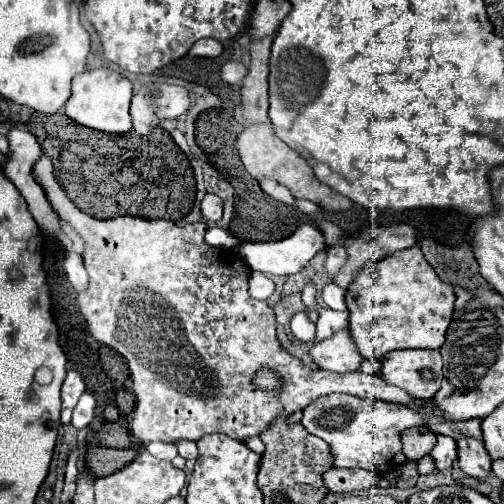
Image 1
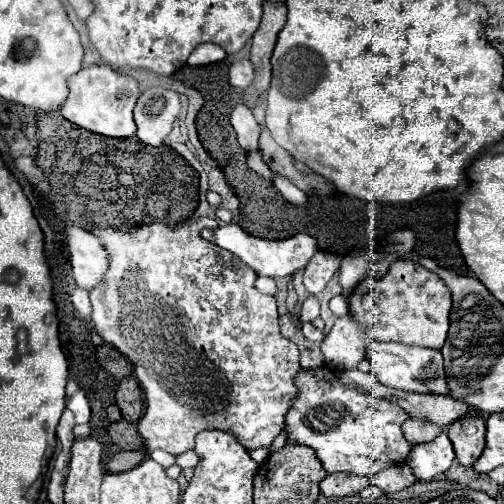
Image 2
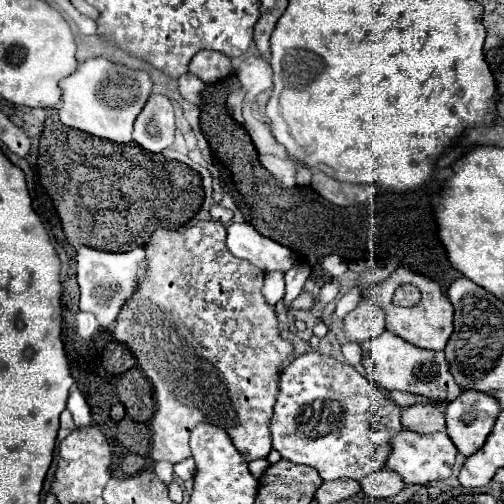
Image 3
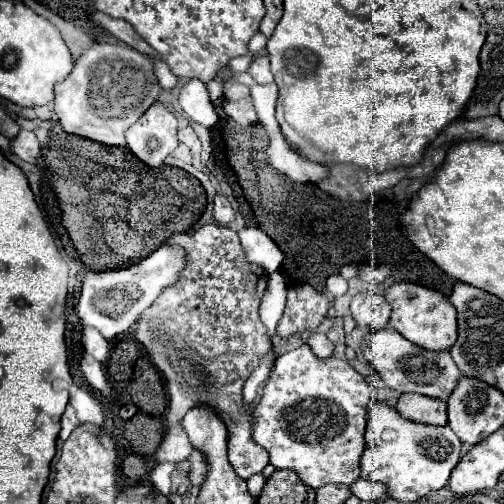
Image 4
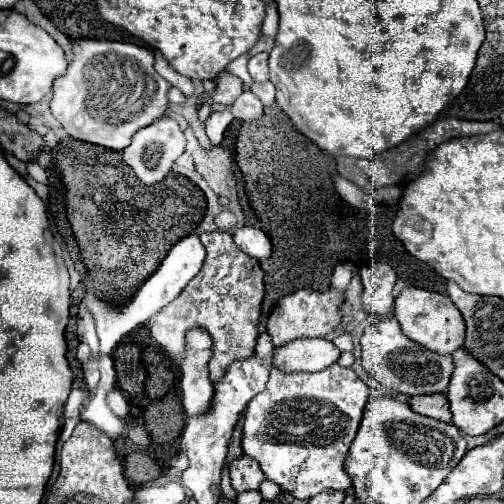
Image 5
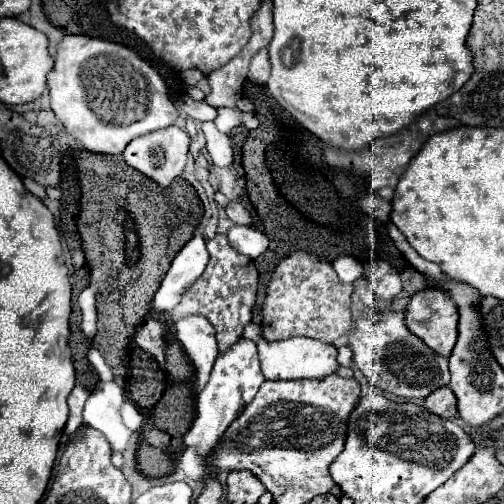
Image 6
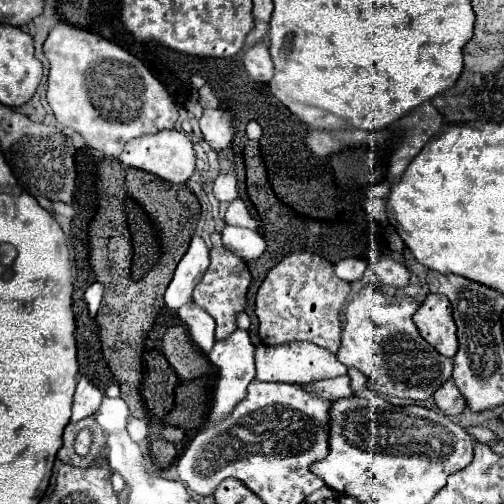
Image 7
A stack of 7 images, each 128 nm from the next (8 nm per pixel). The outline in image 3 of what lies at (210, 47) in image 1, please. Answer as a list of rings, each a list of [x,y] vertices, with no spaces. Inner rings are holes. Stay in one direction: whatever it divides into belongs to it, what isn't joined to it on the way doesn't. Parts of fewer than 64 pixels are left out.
[[[204,50],[198,52],[192,58],[190,64],[190,72],[194,76],[198,76],[202,82],[206,84],[218,84],[222,82],[226,76],[234,74],[234,66],[228,60],[228,56],[220,54],[220,52],[212,52],[212,50]]]

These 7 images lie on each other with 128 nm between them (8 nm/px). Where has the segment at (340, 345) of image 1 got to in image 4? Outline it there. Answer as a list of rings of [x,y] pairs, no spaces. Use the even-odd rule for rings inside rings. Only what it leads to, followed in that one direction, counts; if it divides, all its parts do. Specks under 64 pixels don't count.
[[[366,290],[366,292],[360,292],[358,296],[352,298],[352,304],[350,304],[350,310],[352,310],[352,316],[354,320],[364,328],[364,330],[378,330],[378,328],[384,328],[390,320],[390,312],[392,312],[392,306],[384,300],[384,296],[376,290]]]

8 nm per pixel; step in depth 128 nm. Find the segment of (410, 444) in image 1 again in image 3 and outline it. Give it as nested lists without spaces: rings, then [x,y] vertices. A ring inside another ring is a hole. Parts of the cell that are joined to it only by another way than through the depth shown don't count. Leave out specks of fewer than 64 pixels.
[[[414,404],[402,410],[402,426],[412,432],[442,432],[446,428],[444,414],[434,404]]]

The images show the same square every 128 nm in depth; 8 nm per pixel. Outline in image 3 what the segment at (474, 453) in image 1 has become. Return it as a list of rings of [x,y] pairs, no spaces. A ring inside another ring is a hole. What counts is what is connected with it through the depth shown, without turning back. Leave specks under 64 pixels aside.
[[[464,390],[446,406],[446,432],[460,454],[470,456],[482,448],[500,410],[494,396],[478,390]]]

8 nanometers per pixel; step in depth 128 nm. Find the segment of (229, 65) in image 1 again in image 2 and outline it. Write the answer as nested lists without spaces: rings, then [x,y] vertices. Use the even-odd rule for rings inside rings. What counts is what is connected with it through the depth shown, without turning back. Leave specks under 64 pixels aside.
[[[238,60],[230,66],[230,84],[232,86],[240,90],[248,90],[252,80],[254,80],[254,66],[250,60]]]

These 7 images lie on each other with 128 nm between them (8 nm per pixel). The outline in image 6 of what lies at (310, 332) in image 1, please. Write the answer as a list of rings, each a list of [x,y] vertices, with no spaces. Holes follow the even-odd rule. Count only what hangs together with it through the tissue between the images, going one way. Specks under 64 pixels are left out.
[[[342,256],[334,262],[334,270],[342,282],[354,282],[364,272],[364,266],[352,256]]]

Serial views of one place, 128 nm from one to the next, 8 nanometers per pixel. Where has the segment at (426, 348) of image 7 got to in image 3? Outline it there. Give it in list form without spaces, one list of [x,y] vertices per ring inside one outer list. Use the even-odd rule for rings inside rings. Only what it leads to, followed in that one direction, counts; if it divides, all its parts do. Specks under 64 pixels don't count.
[[[388,330],[376,338],[362,342],[360,346],[362,365],[366,368],[370,380],[384,390],[400,390],[400,392],[426,396],[430,400],[448,400],[448,402],[460,396],[462,392],[462,388],[456,384],[454,376],[450,374],[444,352],[418,348]]]

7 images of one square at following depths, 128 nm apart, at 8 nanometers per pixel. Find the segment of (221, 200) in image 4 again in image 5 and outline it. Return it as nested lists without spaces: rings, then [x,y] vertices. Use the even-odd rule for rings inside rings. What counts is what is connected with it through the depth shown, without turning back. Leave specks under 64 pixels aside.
[[[222,210],[218,216],[216,216],[216,224],[220,230],[232,230],[236,226],[236,216],[230,212],[230,210]]]

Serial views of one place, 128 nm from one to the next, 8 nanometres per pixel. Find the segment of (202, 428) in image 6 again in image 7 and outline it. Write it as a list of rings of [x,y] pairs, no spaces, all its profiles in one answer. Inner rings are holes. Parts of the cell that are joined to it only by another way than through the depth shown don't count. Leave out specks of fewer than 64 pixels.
[[[236,328],[230,336],[226,336],[224,340],[216,340],[214,348],[210,352],[210,362],[218,368],[218,380],[214,384],[214,398],[212,398],[212,412],[208,416],[208,424],[222,420],[224,416],[228,416],[228,412],[232,412],[232,408],[246,396],[246,388],[248,384],[254,380],[256,376],[256,368],[254,368],[254,346],[248,338],[248,332]]]

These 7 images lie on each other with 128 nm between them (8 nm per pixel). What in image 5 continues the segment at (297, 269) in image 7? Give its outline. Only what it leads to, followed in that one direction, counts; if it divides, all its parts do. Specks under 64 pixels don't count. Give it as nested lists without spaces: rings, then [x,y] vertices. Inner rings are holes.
[[[300,288],[282,296],[266,320],[266,332],[274,344],[286,344],[294,338],[324,338],[342,324],[342,302],[346,290],[328,288],[320,292],[311,288]]]

